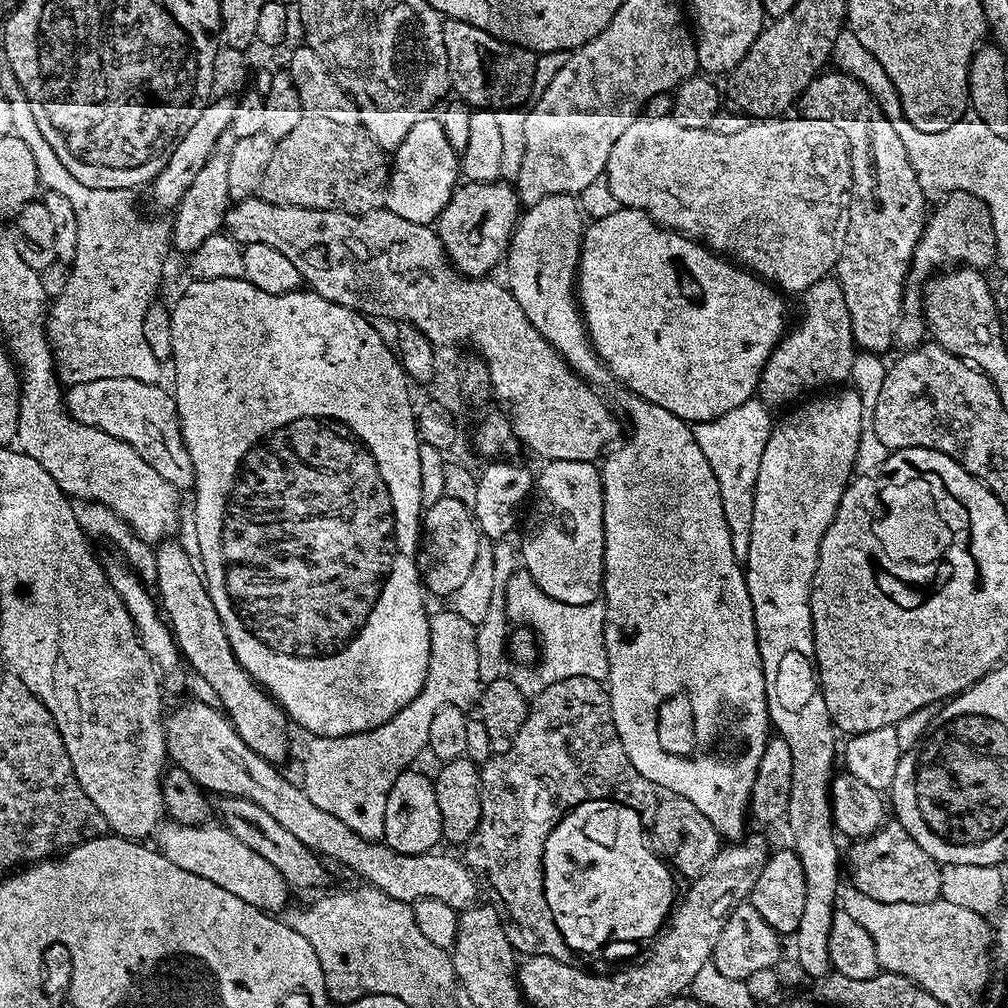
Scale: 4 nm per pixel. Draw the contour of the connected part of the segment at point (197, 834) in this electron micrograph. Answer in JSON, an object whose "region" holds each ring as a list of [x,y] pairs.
{"region":[[[164,822],[155,833],[154,844],[163,856],[174,862],[174,866],[182,866],[182,870],[190,870],[190,874],[198,874],[198,878],[206,878],[206,882],[214,882],[214,886],[222,886],[222,890],[230,890],[230,894],[242,898],[242,902],[250,906],[269,914],[289,907],[290,886],[286,878],[270,866],[262,854],[254,854],[250,846],[234,838],[228,828],[212,822],[198,826]]]}

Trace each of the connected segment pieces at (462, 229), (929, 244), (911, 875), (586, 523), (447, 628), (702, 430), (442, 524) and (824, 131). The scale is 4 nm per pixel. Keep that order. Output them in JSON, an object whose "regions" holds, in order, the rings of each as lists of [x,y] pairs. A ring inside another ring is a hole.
{"regions":[[[[465,181],[452,193],[450,202],[436,221],[436,229],[448,259],[457,272],[481,279],[505,259],[513,230],[522,210],[513,185],[503,181]]],[[[968,191],[948,193],[938,203],[938,207],[927,217],[923,234],[912,255],[908,278],[905,281],[903,306],[896,325],[895,343],[902,348],[915,347],[926,336],[923,297],[921,286],[939,268],[961,264],[977,270],[987,269],[995,261],[996,239],[993,236],[993,222],[989,208],[980,198]]],[[[894,818],[880,825],[880,829],[872,836],[857,839],[852,849],[846,852],[846,872],[852,875],[851,887],[857,888],[862,894],[874,898],[878,902],[906,902],[907,904],[925,904],[931,900],[940,899],[940,869],[941,865],[936,863],[910,834],[906,834],[906,826],[899,824]]],[[[549,460],[534,480],[536,513],[524,536],[523,567],[542,591],[558,602],[574,606],[601,599],[604,586],[604,491],[600,468],[593,462],[558,462]]],[[[453,610],[432,612],[430,630],[430,662],[422,690],[392,720],[369,732],[355,732],[352,736],[318,736],[308,748],[308,797],[346,822],[354,834],[377,842],[384,839],[386,798],[394,778],[409,767],[420,751],[428,747],[430,722],[443,707],[452,705],[467,709],[480,699],[482,683],[478,674],[478,647],[475,645],[477,625],[466,622]]],[[[753,398],[742,402],[742,406],[734,406],[734,410],[718,418],[691,425],[694,442],[698,442],[698,450],[706,454],[706,462],[710,462],[714,478],[718,478],[718,494],[722,494],[722,514],[726,514],[726,526],[730,530],[730,546],[734,546],[736,559],[741,562],[748,558],[750,526],[754,526],[754,490],[758,482],[758,466],[762,464],[762,450],[766,450],[766,442],[770,438],[774,423],[774,416],[768,412],[771,412],[769,405],[759,398]]],[[[443,496],[422,514],[422,537],[417,549],[417,568],[423,587],[432,595],[450,598],[467,579],[477,555],[481,534],[473,511],[456,498]]],[[[664,114],[664,116],[648,115],[641,115],[634,122],[630,122],[630,127],[618,137],[618,142],[614,142],[604,167],[604,175],[610,182],[610,190],[614,190],[614,198],[618,198],[618,202],[623,207],[642,210],[656,224],[661,224],[663,228],[671,228],[673,232],[681,232],[684,236],[689,236],[691,240],[696,241],[697,244],[703,244],[711,252],[739,264],[742,268],[747,268],[749,272],[759,276],[761,280],[768,281],[773,288],[781,293],[803,294],[810,286],[814,286],[814,282],[829,279],[830,273],[835,269],[840,257],[842,225],[846,220],[846,201],[849,199],[852,187],[852,167],[850,166],[848,143],[842,130],[838,130],[838,126],[830,126],[830,122],[803,118],[795,118],[796,120],[756,118],[753,119],[750,126],[746,126],[746,130],[734,134],[714,134],[709,127],[690,129],[680,126],[668,114]]]]}

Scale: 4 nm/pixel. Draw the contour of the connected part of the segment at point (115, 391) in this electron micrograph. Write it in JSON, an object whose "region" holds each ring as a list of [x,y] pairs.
{"region":[[[94,378],[94,382],[67,389],[66,407],[78,422],[126,442],[177,490],[191,489],[196,483],[194,462],[182,438],[176,398],[169,389],[167,392],[160,387],[159,383],[147,384],[134,378]]]}

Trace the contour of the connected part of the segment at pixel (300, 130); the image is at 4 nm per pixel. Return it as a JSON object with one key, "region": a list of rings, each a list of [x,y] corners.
{"region":[[[310,112],[298,122],[296,129],[276,141],[258,194],[272,205],[360,215],[384,208],[389,171],[385,149],[374,142],[363,125],[337,122],[325,113]]]}

